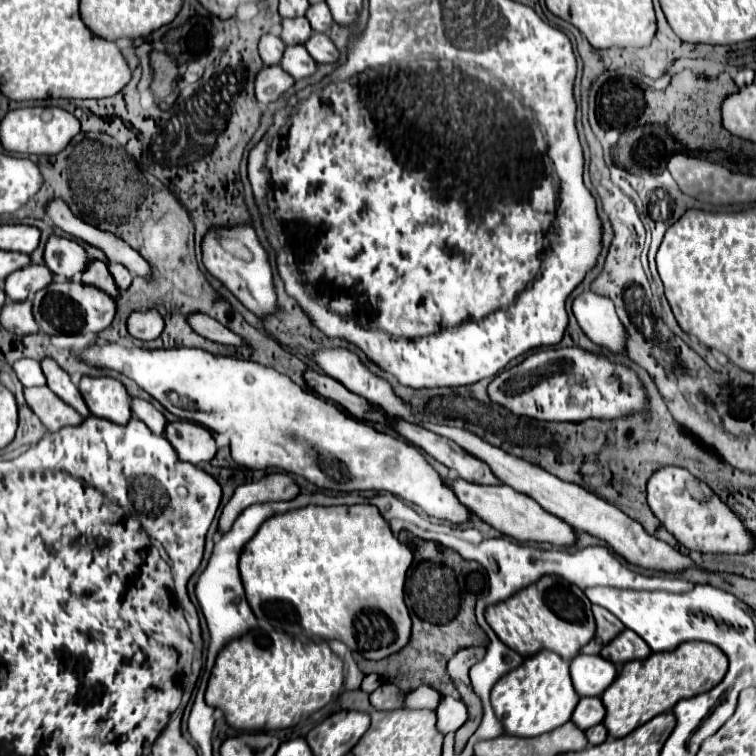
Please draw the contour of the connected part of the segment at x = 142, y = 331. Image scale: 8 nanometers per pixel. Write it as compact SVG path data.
M156 310L132 312L126 324L128 324L128 332L138 340L154 340L162 334L164 328L164 320Z

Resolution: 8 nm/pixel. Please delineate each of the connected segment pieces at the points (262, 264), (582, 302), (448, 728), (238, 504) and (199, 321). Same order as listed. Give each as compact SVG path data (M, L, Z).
M236 224L230 228L210 228L202 240L202 262L206 270L218 278L248 310L256 316L266 316L276 312L276 292L272 284L272 270L268 264L268 254L260 246L254 230L248 224Z
M582 292L574 304L572 312L582 328L582 332L600 348L610 354L626 352L626 330L614 310L614 302L606 296L596 296L594 292Z
M444 696L438 704L438 724L436 728L442 732L442 734L448 734L448 732L456 732L468 718L466 714L466 706L462 700L456 700L452 696Z
M270 474L262 478L260 482L242 484L236 488L230 502L224 506L222 516L218 520L218 532L224 534L234 524L236 516L242 514L252 504L262 502L278 502L278 500L292 500L300 488L286 476L286 474Z
M190 314L188 322L190 322L192 330L196 330L200 336L204 336L212 342L230 344L230 346L240 346L242 344L242 338L238 338L232 330L228 330L226 326L222 326L214 318L206 318L206 314Z

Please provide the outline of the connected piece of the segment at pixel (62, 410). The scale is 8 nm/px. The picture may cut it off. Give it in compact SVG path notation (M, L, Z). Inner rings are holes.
M48 386L24 388L24 398L32 412L48 428L48 432L56 432L64 426L78 426L84 420L72 406L62 402Z

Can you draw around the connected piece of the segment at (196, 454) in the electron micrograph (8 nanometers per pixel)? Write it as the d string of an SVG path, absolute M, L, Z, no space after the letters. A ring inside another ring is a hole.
M186 420L168 422L164 436L166 440L170 440L174 452L178 454L178 460L182 462L190 462L190 464L198 464L202 460L208 462L214 458L218 450L210 430L194 422L186 422Z

